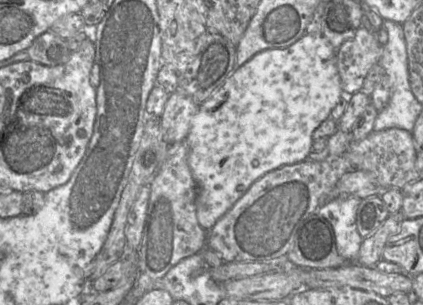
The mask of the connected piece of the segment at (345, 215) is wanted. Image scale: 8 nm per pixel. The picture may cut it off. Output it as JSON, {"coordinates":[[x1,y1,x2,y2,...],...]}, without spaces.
{"coordinates":[[336,197,323,203,317,210,333,227,337,251,349,263,356,263,363,238,356,226,356,212,362,199]]}

